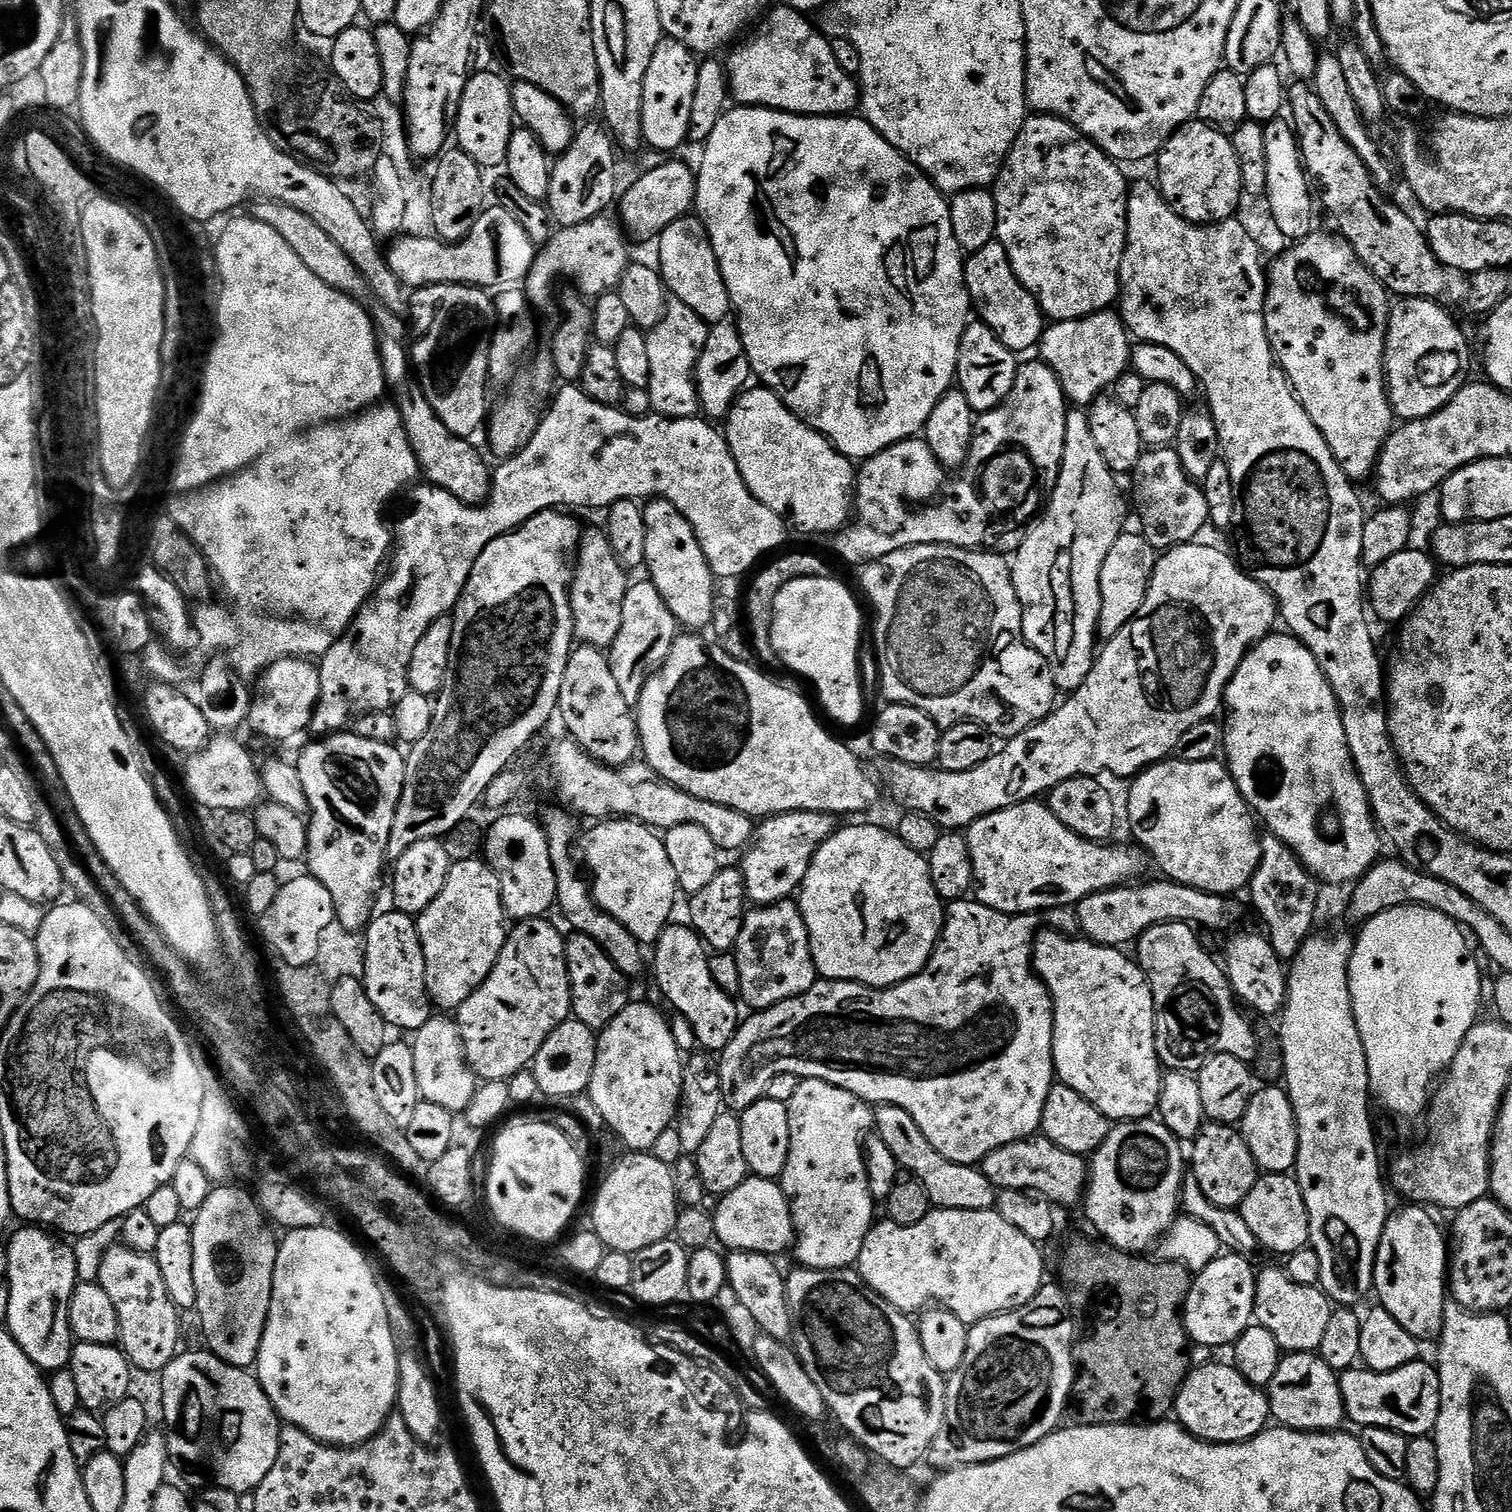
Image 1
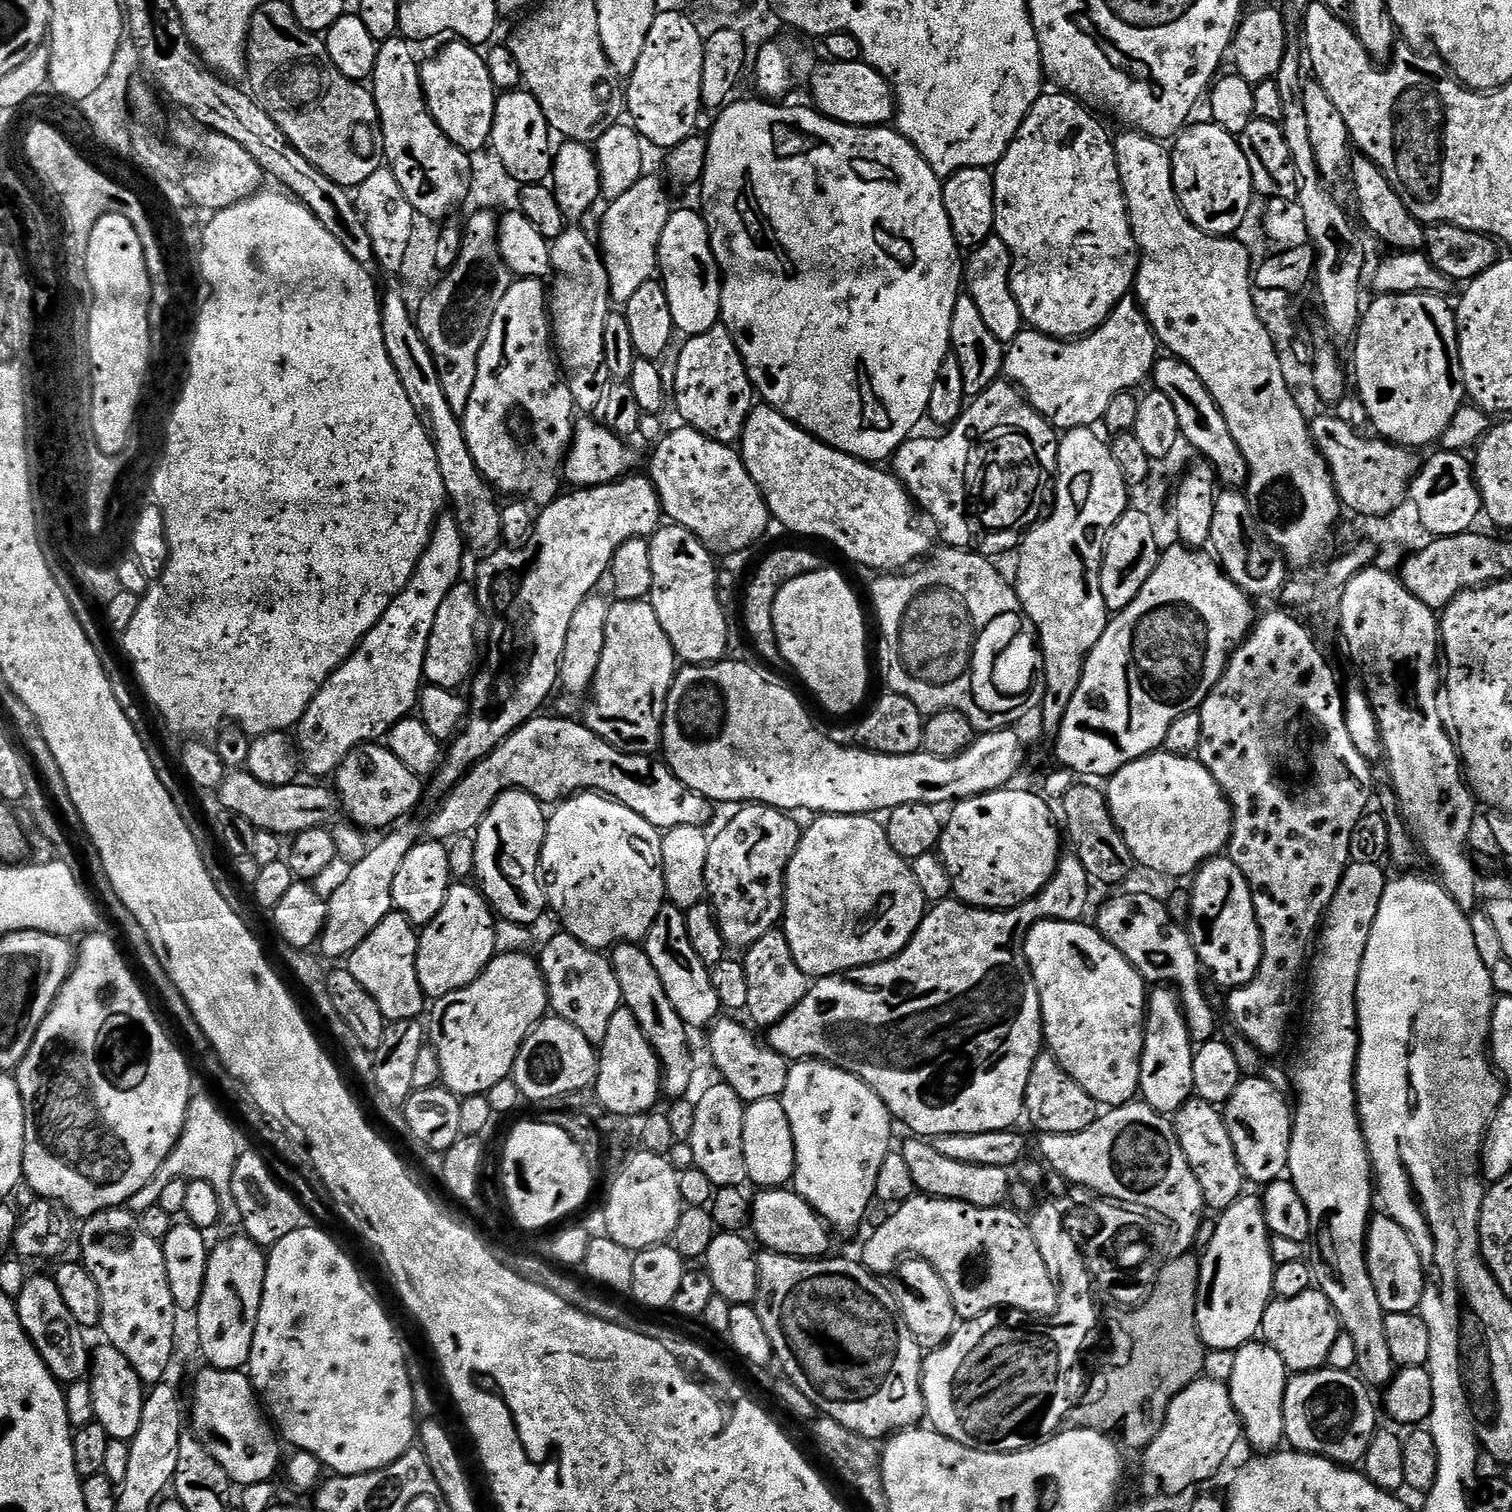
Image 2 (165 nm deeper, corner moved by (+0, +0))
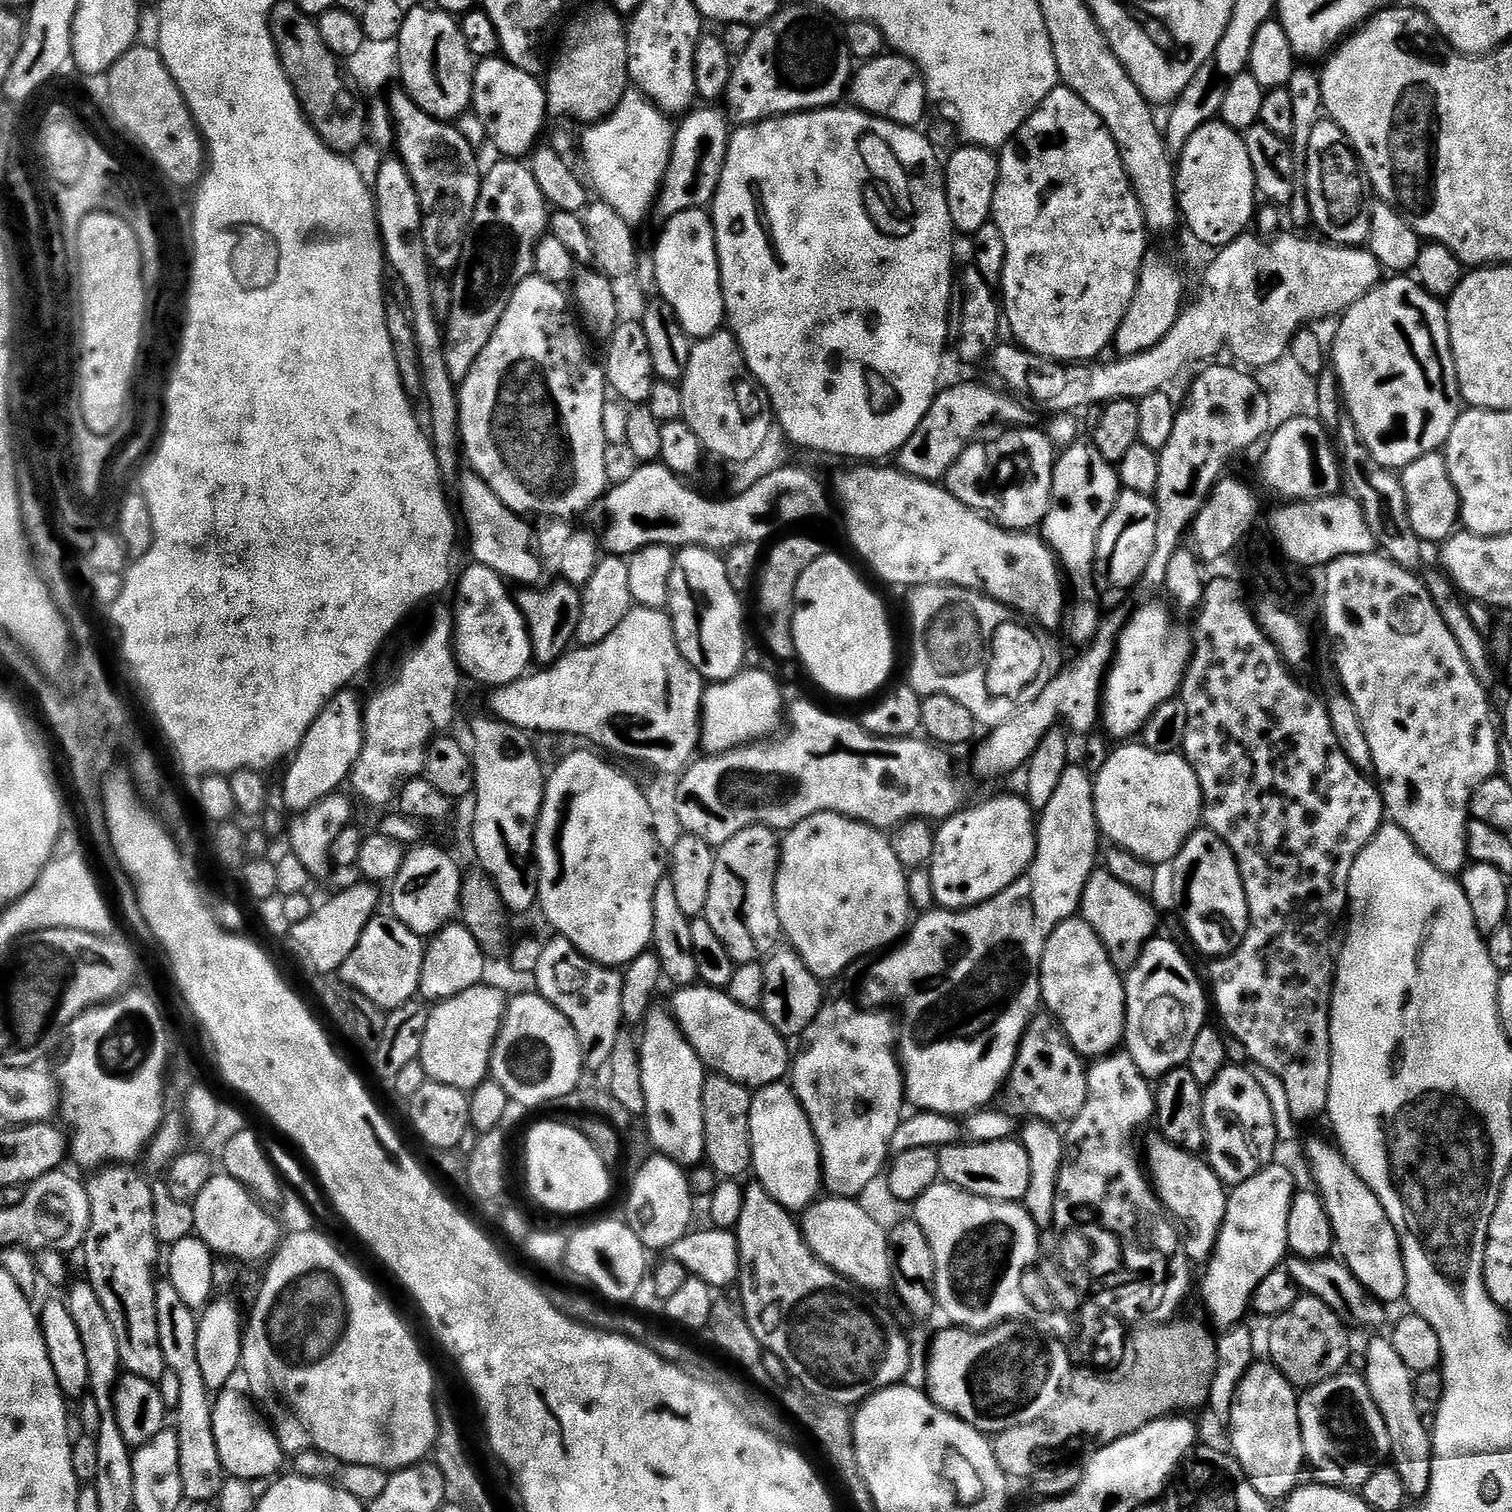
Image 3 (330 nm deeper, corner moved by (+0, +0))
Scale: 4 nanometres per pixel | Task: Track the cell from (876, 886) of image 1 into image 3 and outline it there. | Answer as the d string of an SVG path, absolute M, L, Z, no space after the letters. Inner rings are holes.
M819 812L798 822L793 828L787 829L783 833L780 840L780 864L776 868L776 909L780 919L781 933L786 937L786 940L788 936L787 943L792 951L800 955L805 966L821 982L834 979L839 972L846 971L855 960L860 960L863 956L870 955L871 952L879 953L881 950L895 945L909 931L910 921L914 916L914 909L908 893L908 872L900 865L898 858L894 858L891 839L881 829L871 828L861 820L851 820L849 816L839 816L836 812Z

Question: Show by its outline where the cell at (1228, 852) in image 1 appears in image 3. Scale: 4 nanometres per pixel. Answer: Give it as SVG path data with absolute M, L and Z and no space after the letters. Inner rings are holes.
M1140 742L1117 748L1109 751L1108 760L1094 776L1096 824L1115 847L1153 866L1167 865L1201 827L1204 799L1198 774L1179 751L1158 754Z

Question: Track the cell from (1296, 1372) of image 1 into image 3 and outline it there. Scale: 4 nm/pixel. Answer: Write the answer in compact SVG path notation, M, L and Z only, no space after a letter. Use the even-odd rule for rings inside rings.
M1341 1374L1307 1389L1299 1397L1298 1418L1304 1459L1317 1468L1315 1479L1332 1488L1363 1489L1366 1478L1391 1457L1390 1434L1363 1375Z

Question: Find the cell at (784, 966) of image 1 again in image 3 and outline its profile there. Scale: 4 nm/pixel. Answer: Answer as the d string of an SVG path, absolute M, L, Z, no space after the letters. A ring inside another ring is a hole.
M780 946L763 961L764 989L759 1011L763 1013L770 1026L777 1034L791 1038L803 1037L804 1032L814 1022L820 1012L820 1005L825 1003L826 995L822 989L821 981L802 962L802 958L791 947ZM784 947L784 948L783 948Z

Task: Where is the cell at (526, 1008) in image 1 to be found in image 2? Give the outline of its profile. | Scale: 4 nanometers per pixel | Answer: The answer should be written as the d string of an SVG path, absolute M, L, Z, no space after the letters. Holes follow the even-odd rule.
M503 952L493 956L484 973L470 986L454 990L454 994L446 994L431 1005L430 1044L440 1059L440 1079L443 1087L461 1098L485 1095L496 1083L509 1079L522 1042L550 1012L548 987L537 957L524 952Z

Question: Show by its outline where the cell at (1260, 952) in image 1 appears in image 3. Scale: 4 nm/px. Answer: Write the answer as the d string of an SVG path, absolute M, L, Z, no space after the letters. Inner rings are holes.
M1197 830L1171 861L1172 892L1180 899L1184 932L1207 958L1228 956L1248 933L1248 903L1234 854L1218 834Z

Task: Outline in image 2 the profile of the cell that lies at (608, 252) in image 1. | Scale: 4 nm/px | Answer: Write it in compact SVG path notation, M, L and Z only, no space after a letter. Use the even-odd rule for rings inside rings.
M645 174L640 177L626 194L611 201L604 212L604 221L600 224L598 247L604 258L606 274L610 282L613 301L620 306L627 306L630 298L648 280L658 272L662 230L672 217L674 204L668 201L668 192L656 176Z

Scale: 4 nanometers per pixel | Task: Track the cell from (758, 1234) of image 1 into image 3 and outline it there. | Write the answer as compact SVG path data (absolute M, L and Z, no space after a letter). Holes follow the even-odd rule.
M829 1195L825 1198L817 1199L815 1202L803 1209L798 1223L800 1230L804 1234L804 1241L808 1244L809 1250L830 1270L834 1270L839 1276L844 1276L855 1284L857 1288L868 1294L889 1291L892 1288L892 1257L888 1250L888 1233L885 1225L880 1225L866 1209L860 1205L861 1201L847 1196Z

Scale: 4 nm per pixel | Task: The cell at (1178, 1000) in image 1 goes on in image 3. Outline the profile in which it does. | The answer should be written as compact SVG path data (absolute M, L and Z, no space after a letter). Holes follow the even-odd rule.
M1107 870L1093 872L1086 882L1086 890L1080 899L1079 915L1092 927L1094 934L1098 934L1117 970L1134 967L1144 945L1157 935L1156 908L1148 899L1147 895L1118 882L1118 878L1111 876Z

